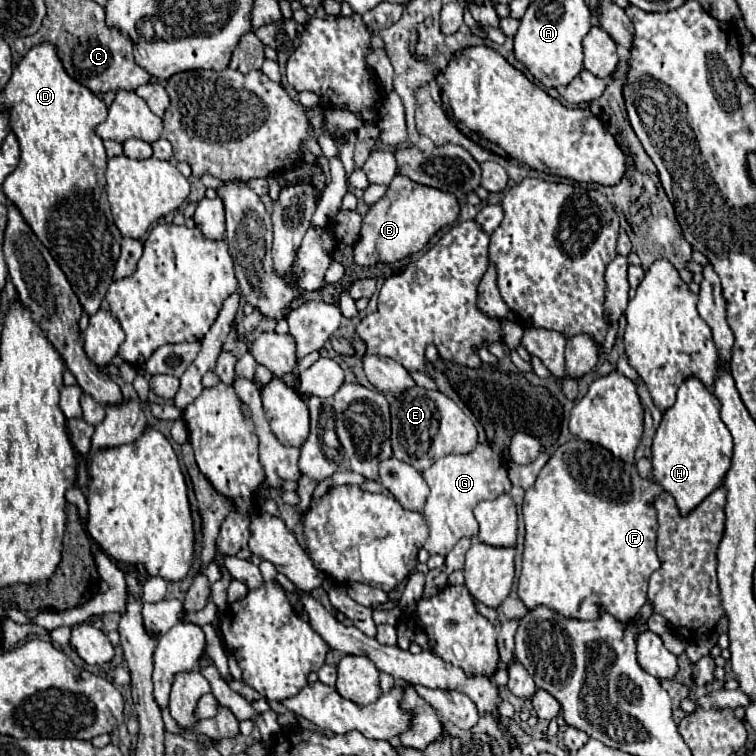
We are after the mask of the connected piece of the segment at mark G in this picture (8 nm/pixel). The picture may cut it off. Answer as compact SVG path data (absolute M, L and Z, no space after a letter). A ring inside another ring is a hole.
M479 444L469 454L449 454L435 460L427 470L423 470L423 478L431 488L429 500L425 504L423 516L429 526L429 538L425 542L425 550L429 554L447 554L451 548L463 538L473 538L479 532L479 524L473 516L473 508L481 500L493 500L499 494L511 490L511 482L507 478L507 468L501 458L491 450L489 444Z

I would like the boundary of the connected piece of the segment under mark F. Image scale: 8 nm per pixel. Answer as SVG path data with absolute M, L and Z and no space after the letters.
M571 440L559 446L539 472L537 482L525 492L523 500L527 534L517 594L527 610L547 606L575 620L597 620L601 612L607 612L623 624L633 622L647 602L649 578L659 568L659 558L655 554L657 510L653 506L659 494L661 488L641 478L633 464L615 458L597 444Z

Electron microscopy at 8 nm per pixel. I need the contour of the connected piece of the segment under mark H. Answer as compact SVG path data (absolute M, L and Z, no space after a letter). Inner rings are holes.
M691 378L677 390L675 404L663 414L663 420L653 438L651 480L673 496L679 514L687 516L701 500L717 490L729 470L733 440L727 426L719 418L719 402L709 388Z

